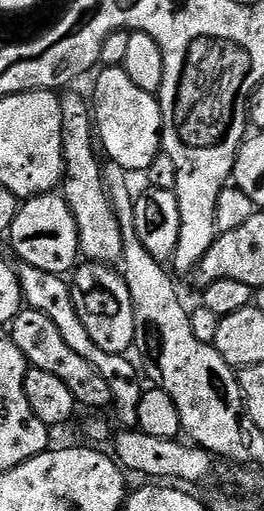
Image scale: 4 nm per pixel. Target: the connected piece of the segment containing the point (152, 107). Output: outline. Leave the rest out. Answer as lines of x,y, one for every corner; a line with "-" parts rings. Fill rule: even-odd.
105,67
97,75
91,101
95,106
95,133
99,138
99,145
104,156
125,170
149,170
151,163
157,158
157,154
162,152
160,100
154,94
143,91
143,87
137,86
131,80
131,75
127,75
124,67

